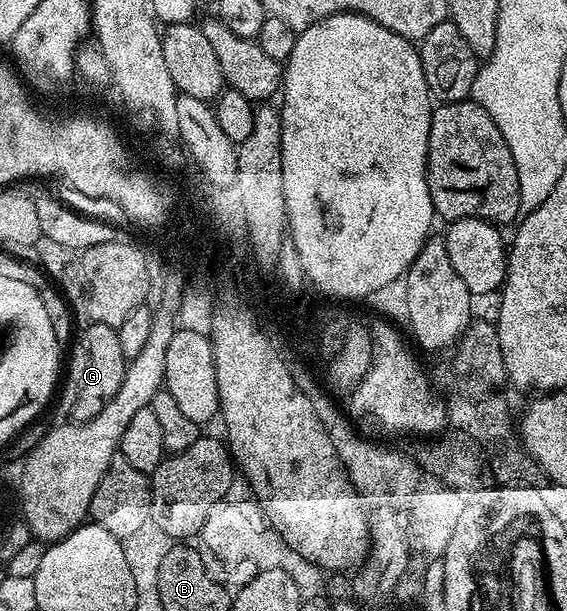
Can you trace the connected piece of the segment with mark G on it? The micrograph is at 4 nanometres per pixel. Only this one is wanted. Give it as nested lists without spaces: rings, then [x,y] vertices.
[[[94,323],[84,324],[84,329],[74,334],[73,344],[70,346],[71,358],[65,361],[65,376],[61,381],[61,392],[59,397],[59,409],[64,413],[66,420],[71,423],[88,421],[93,419],[117,395],[117,390],[121,388],[121,379],[125,379],[125,371],[129,360],[128,354],[121,351],[121,342],[117,340],[117,328],[114,325],[96,325]]]

